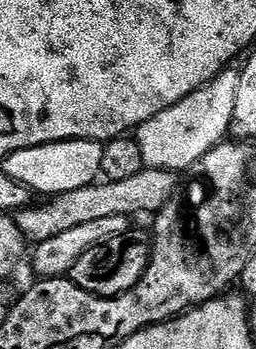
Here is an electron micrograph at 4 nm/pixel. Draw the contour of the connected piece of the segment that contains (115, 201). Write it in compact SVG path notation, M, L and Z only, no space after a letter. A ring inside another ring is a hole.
M144 169L136 173L136 177L128 177L125 181L95 181L87 187L72 189L68 193L49 196L48 201L35 201L29 207L17 212L18 228L31 244L37 245L48 241L48 237L56 237L67 229L76 229L76 225L84 225L88 221L100 221L103 217L129 215L137 217L141 211L157 213L175 191L179 190L179 176L172 171L156 171Z

